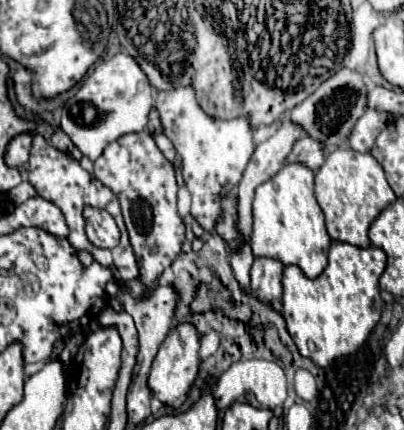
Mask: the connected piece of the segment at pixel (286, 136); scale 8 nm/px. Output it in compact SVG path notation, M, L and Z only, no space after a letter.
M289 118L283 120L281 128L271 136L267 138L261 146L255 148L245 172L243 172L243 178L239 182L239 194L237 194L237 232L241 232L241 240L245 240L245 244L249 242L249 236L251 236L251 202L253 202L253 194L255 194L255 188L259 184L263 184L265 180L269 180L271 176L275 176L281 166L283 166L283 160L287 158L287 154L291 152L293 144L297 138L303 136L303 130L299 126L295 126Z

